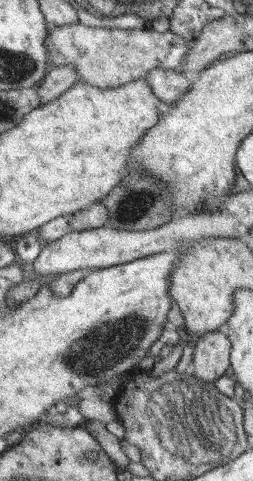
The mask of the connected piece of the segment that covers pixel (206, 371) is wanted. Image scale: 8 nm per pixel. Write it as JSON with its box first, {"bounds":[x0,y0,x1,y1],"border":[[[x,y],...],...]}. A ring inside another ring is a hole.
{"bounds":[190,330,231,385],"border":[[[219,330],[197,335],[195,340],[190,372],[213,385],[229,368],[231,341]]]}

